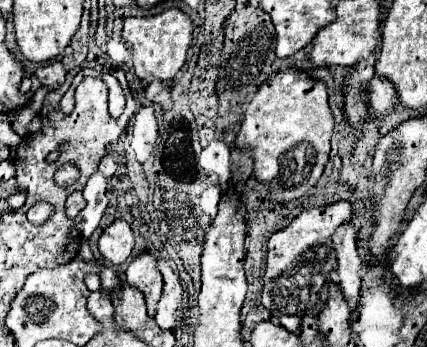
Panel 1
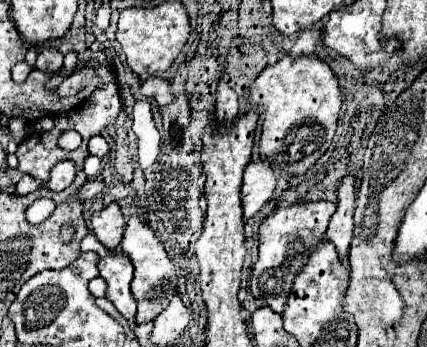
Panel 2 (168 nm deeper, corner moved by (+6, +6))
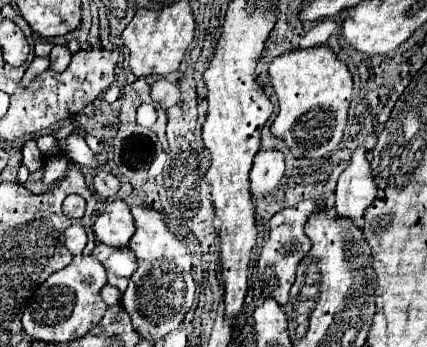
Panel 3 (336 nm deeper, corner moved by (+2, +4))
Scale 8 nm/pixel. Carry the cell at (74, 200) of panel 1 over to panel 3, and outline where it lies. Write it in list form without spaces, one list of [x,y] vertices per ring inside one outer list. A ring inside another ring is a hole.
[[[105,169],[101,170],[101,178],[94,178],[94,192],[100,198],[110,198],[118,192],[118,178]]]

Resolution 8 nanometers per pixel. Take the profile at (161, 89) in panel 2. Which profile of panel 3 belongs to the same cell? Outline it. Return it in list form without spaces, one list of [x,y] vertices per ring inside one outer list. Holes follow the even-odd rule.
[[[166,78],[162,80],[156,80],[152,84],[152,92],[150,92],[152,100],[156,104],[160,104],[162,108],[172,108],[178,100],[180,100],[180,90],[178,90],[178,84],[174,82],[168,82]]]

